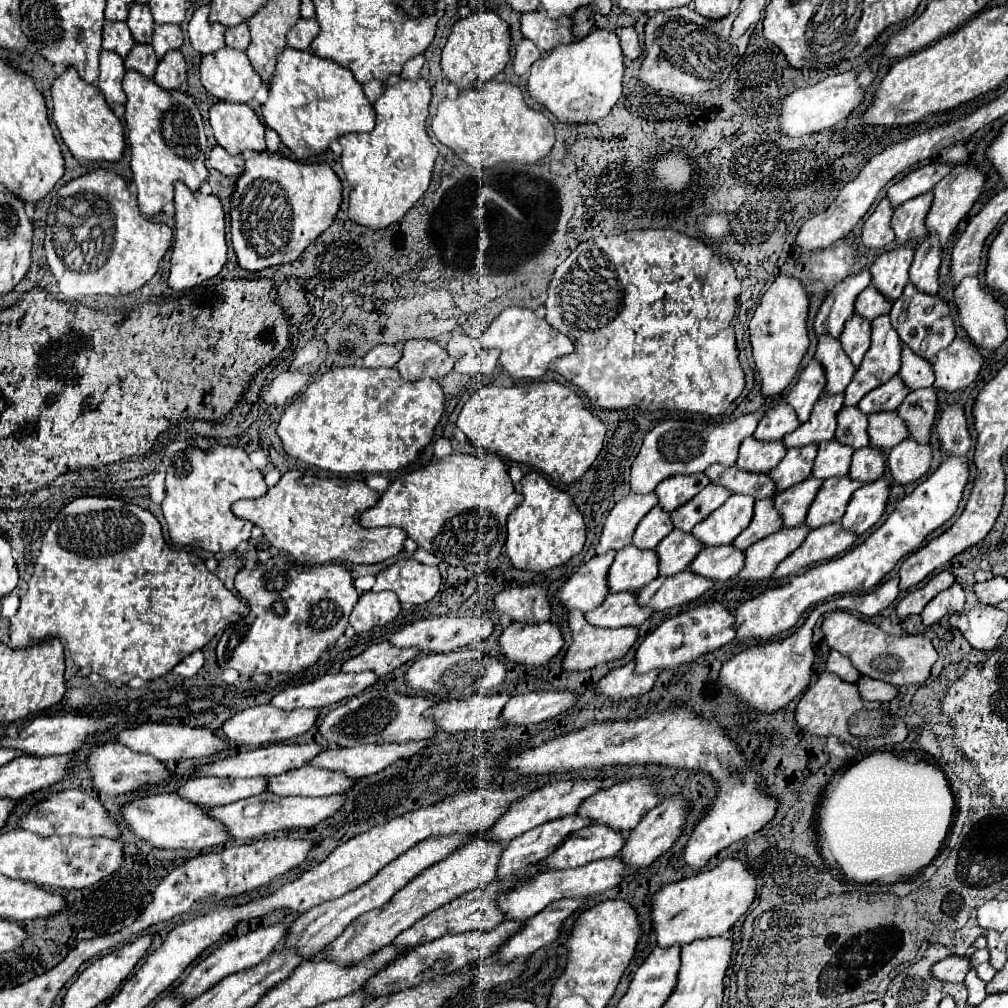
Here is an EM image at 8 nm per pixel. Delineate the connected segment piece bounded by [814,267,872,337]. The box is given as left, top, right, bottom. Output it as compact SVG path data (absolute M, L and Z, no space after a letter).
M868 267L846 277L840 285L836 285L830 295L824 299L816 319L814 319L814 331L816 335L828 333L832 337L840 337L844 323L854 315L854 303L860 291L864 291L870 285L870 271Z

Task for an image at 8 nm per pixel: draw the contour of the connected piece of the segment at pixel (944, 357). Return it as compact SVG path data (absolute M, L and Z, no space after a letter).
M956 337L950 347L942 349L934 359L934 387L942 391L960 391L968 387L982 367L982 355L968 339Z

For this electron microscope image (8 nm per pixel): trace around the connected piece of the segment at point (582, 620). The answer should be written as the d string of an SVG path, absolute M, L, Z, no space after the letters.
M570 611L570 629L572 629L572 645L568 647L568 653L562 661L562 671L570 673L570 671L588 671L600 663L606 663L606 661L614 661L614 659L620 659L624 657L632 645L636 643L638 639L638 627L618 627L618 629L598 629L590 623L586 623L586 617L584 617L584 611Z

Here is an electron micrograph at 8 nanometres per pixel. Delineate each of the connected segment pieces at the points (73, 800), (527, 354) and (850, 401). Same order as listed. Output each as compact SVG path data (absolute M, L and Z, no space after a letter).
M68 789L60 793L50 793L50 797L34 805L26 817L20 819L22 829L28 829L38 835L78 835L78 837L120 837L120 827L114 817L104 809L98 797L92 797L78 789Z
M524 307L504 309L482 335L482 347L500 349L498 361L514 379L538 379L548 371L550 361L574 351L574 343L566 335L552 329L544 319L536 317L534 311Z
M882 315L872 321L872 345L866 351L852 383L846 387L844 405L858 405L858 401L878 385L886 383L898 373L902 341L894 331L890 317Z

